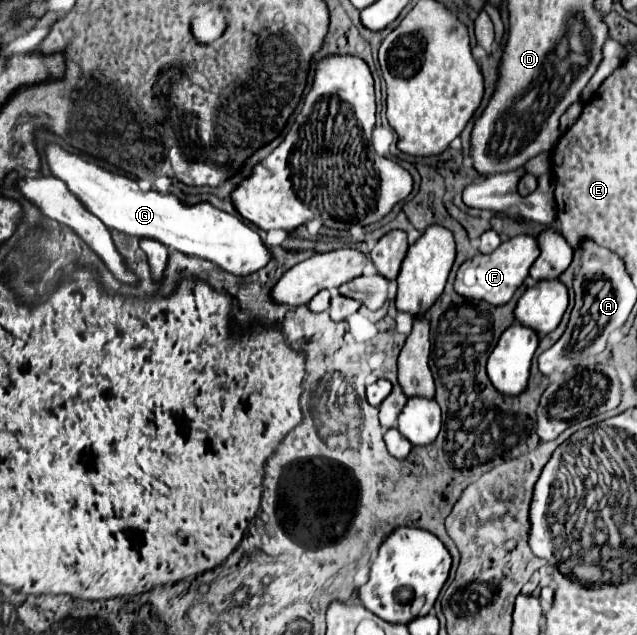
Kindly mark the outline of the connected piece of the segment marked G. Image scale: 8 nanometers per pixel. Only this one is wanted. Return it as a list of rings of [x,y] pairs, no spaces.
[[[57,144],[47,146],[47,162],[53,176],[63,180],[67,188],[85,204],[85,208],[93,212],[109,230],[137,238],[159,240],[167,248],[205,258],[239,278],[261,270],[271,258],[269,248],[263,246],[259,234],[253,228],[245,226],[237,216],[213,208],[209,202],[187,206],[171,194],[141,190],[137,186],[137,180],[109,172],[95,162],[65,152]]]

